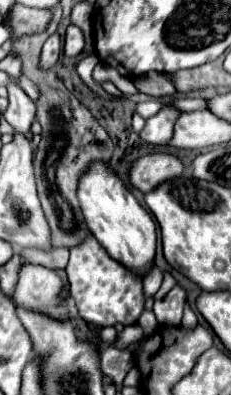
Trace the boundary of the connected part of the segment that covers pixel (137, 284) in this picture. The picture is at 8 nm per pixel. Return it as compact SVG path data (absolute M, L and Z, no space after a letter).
M89 233L79 245L71 249L71 257L67 263L67 277L71 283L71 295L77 303L79 315L83 319L91 319L95 325L133 325L139 319L139 313L145 305L145 293L143 293L143 279L127 269L123 263L109 257L105 249L101 249L101 243Z

